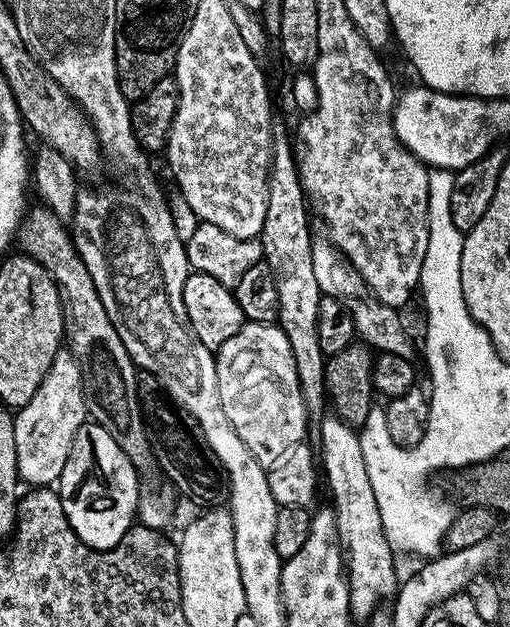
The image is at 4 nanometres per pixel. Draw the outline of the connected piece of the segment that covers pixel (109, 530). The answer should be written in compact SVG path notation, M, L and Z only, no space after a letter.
M88 421L77 432L73 440L73 448L69 452L69 460L65 460L65 468L57 483L61 508L65 508L65 516L77 532L77 536L92 550L112 550L125 536L125 532L136 521L139 509L139 488L141 479L135 471L136 463L132 455L125 451L124 443L119 442L114 434L109 433L93 421Z

